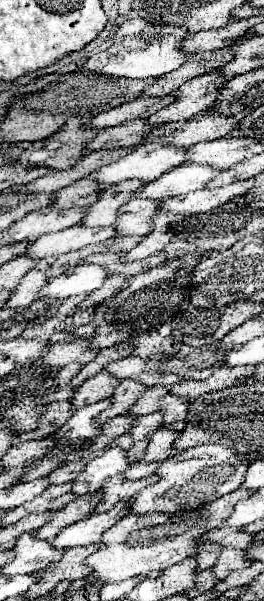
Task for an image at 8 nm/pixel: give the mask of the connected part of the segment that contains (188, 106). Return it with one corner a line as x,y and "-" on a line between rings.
205,74
205,76
185,82
183,86
179,86
175,90
175,94
173,94
175,98
169,104
169,108
163,108
161,112
149,116
147,124
159,126
159,124
173,122
173,120
185,120
201,110
207,110
209,104
215,104
215,100
219,96
219,88
225,84
227,84
227,80
219,74

